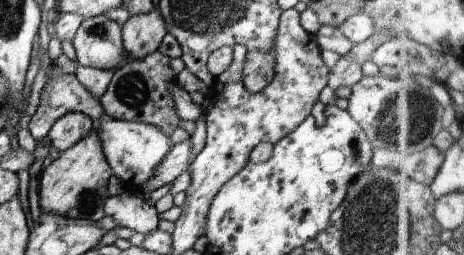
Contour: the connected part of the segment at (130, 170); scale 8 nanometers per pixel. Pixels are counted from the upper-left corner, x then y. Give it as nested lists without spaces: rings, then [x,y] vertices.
[[[110,119],[108,122],[100,122],[96,132],[102,140],[102,151],[107,164],[114,176],[122,182],[125,192],[147,201],[151,194],[148,182],[154,176],[160,162],[172,150],[170,136],[152,124],[114,119]]]

